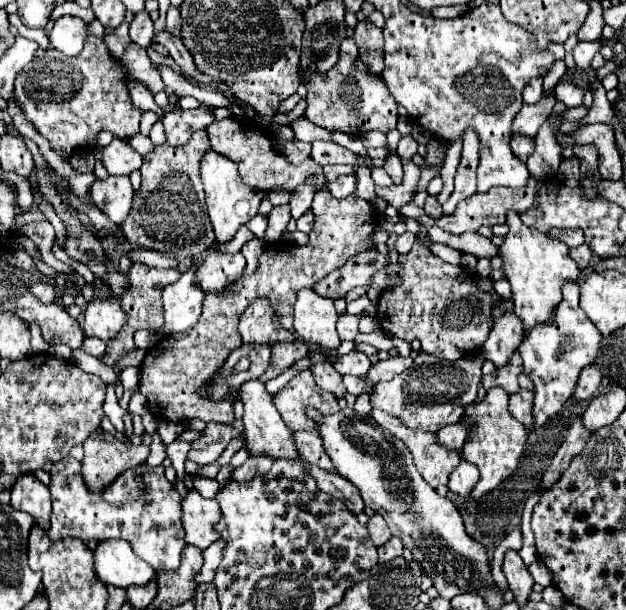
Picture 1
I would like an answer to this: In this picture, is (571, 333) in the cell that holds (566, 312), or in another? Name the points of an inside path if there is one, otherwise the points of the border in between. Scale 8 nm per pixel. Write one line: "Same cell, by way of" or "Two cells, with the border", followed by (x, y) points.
Same cell, by way of (566, 323)

